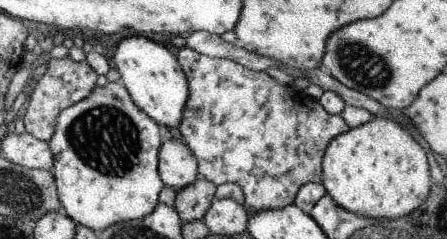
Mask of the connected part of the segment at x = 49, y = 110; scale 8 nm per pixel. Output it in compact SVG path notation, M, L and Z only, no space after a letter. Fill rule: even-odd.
M65 57L46 59L46 63L48 64L47 72L38 77L35 88L32 88L28 95L29 102L27 102L23 123L25 123L26 132L49 144L49 140L58 130L59 114L63 110L70 109L77 102L85 100L94 92L97 74L86 60L75 62L70 57Z

